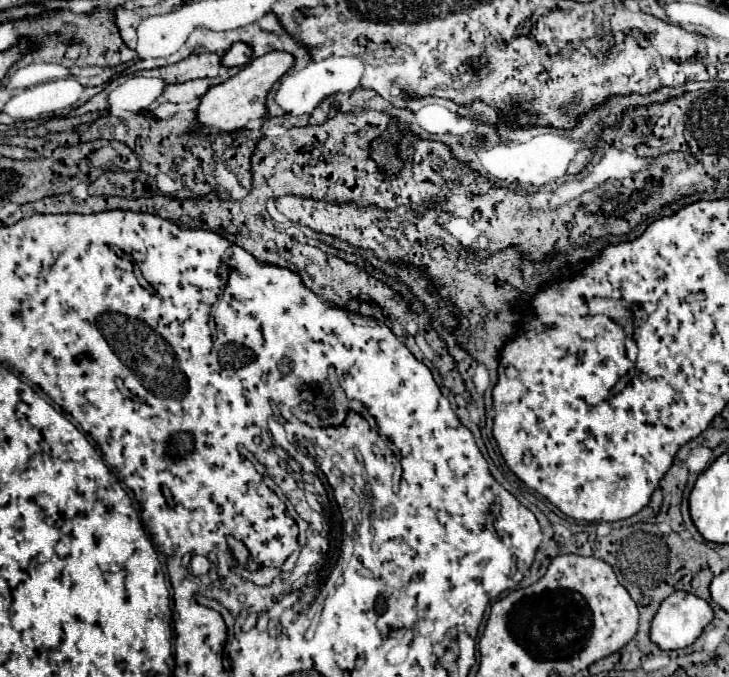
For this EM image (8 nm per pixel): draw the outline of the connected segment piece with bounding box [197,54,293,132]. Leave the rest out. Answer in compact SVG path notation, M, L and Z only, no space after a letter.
M265 54L261 58L255 58L251 64L241 68L227 82L211 86L199 98L197 122L207 132L233 132L233 130L245 128L245 124L251 120L261 120L267 112L265 98L267 98L271 86L289 70L289 66L293 66L291 54Z

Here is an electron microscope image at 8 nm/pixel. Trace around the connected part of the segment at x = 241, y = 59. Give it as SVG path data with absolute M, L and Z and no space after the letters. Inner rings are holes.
M237 42L229 48L229 52L223 54L221 58L221 64L227 66L227 68L233 68L233 66L245 66L249 60L251 60L251 54L253 50L249 50L249 46L245 46L243 42Z

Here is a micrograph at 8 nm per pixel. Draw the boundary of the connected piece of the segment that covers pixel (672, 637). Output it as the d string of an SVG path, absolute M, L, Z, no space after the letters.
M673 592L659 608L651 622L651 640L661 648L661 650L679 650L685 646L691 646L703 632L703 628L713 620L713 608L709 602L697 598L695 594L689 592Z

